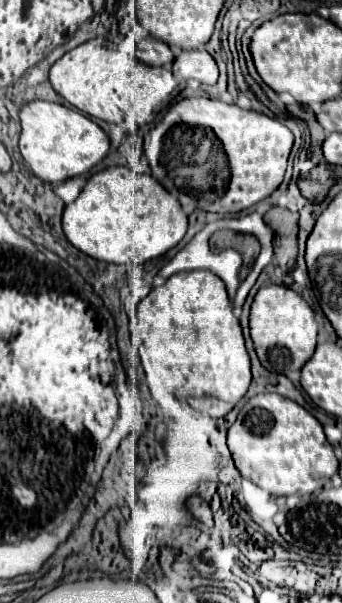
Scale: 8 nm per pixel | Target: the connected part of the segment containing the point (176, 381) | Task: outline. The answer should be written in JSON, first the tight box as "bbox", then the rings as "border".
{"bbox":[138,271,250,417],"border":[[[210,271],[176,273],[164,285],[154,287],[138,303],[138,329],[142,345],[148,355],[148,377],[154,387],[166,393],[170,389],[176,397],[186,397],[190,407],[210,415],[226,417],[232,407],[244,397],[250,385],[250,357],[244,347],[244,337],[238,319],[232,313],[232,305],[226,293],[226,285]]]}

